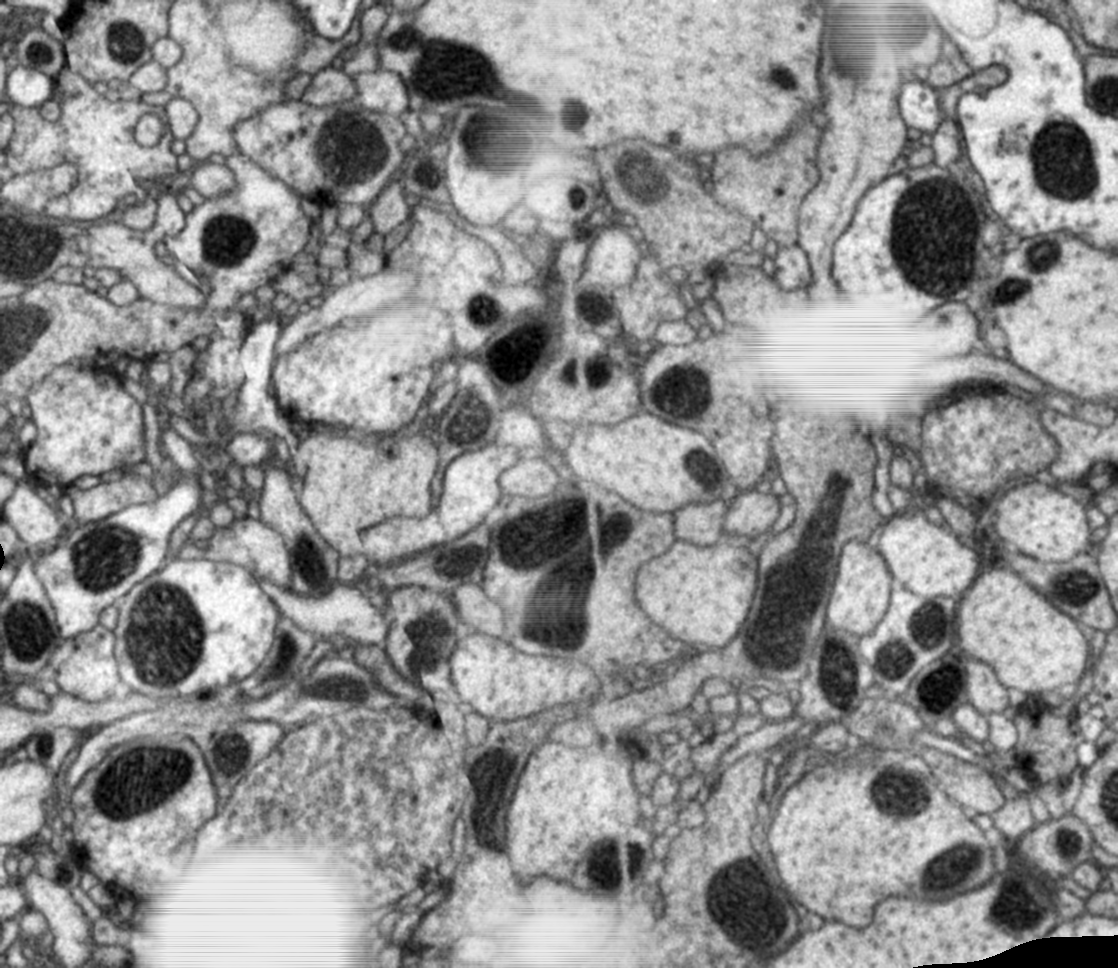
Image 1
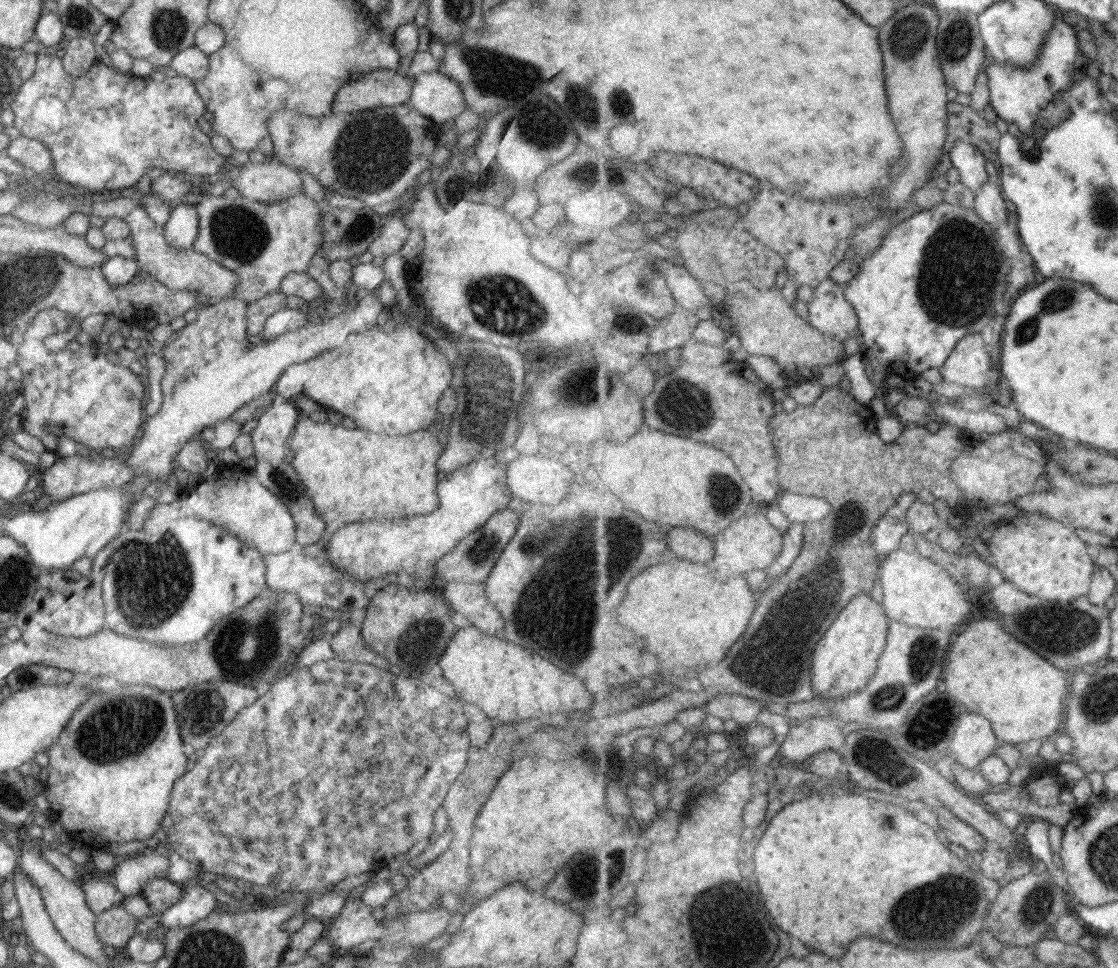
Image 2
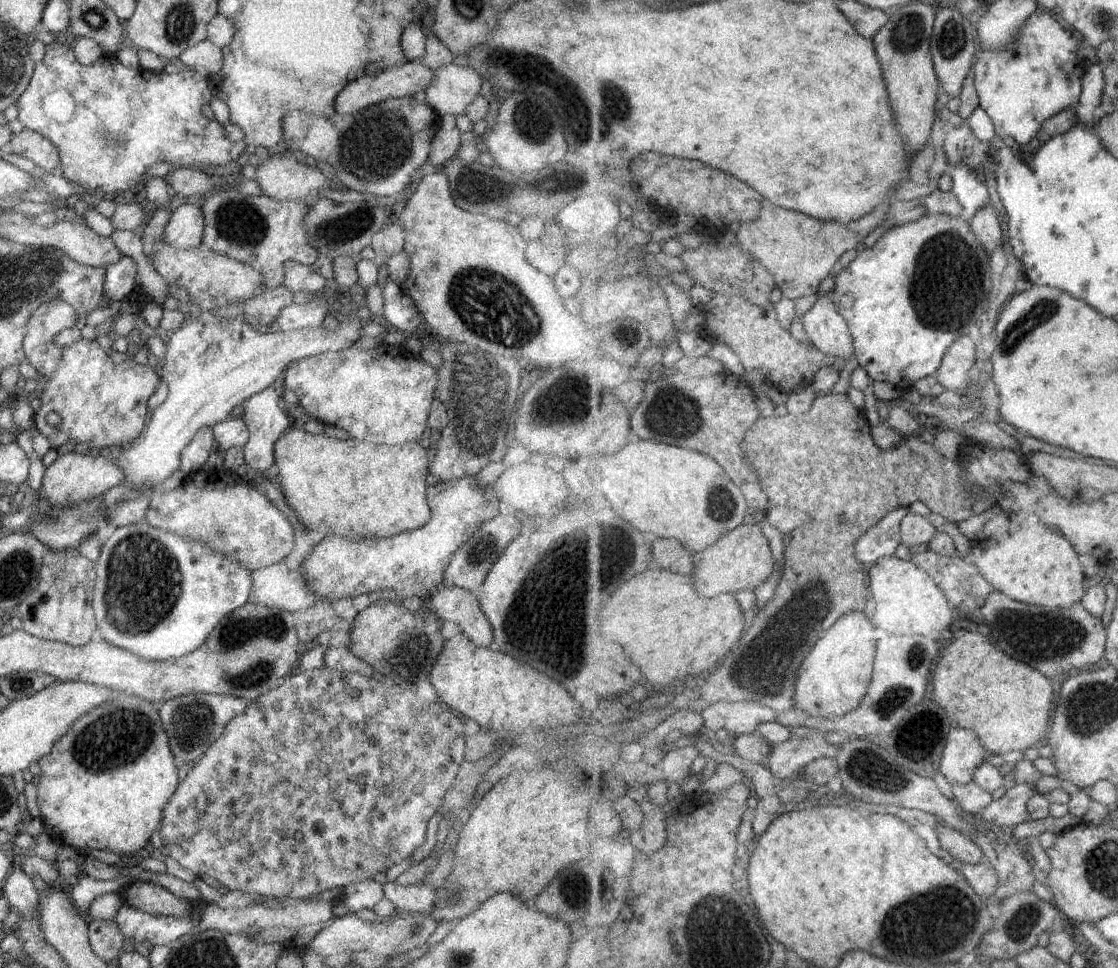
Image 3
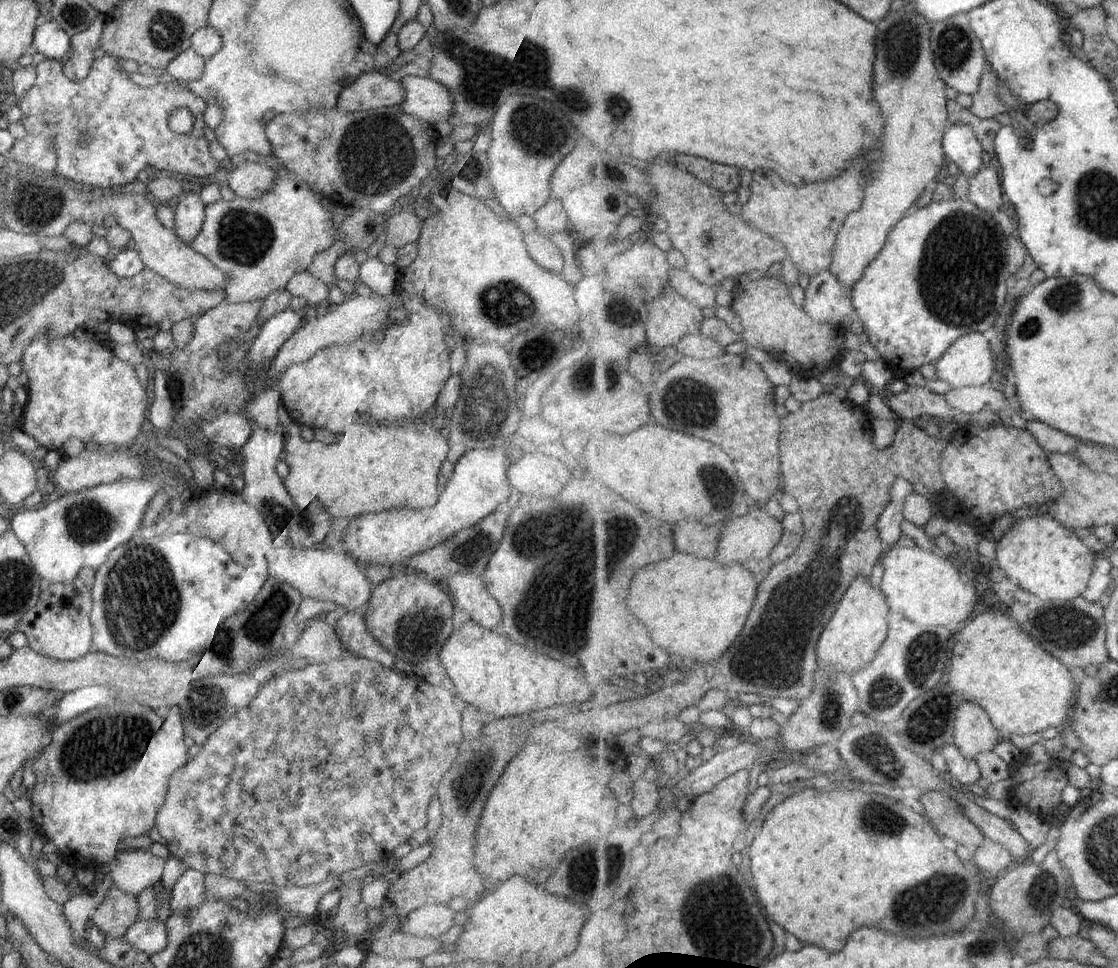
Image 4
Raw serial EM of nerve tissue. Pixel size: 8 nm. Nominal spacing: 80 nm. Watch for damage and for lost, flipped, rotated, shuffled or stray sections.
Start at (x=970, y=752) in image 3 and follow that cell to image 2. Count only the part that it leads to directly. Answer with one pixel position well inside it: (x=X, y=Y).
(x=975, y=740)

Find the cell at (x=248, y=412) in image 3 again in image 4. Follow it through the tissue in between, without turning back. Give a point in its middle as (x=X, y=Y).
(x=308, y=521)

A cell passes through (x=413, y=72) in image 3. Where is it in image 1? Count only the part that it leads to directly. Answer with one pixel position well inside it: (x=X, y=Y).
(x=331, y=87)

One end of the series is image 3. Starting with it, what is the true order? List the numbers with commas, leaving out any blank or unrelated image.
3, 2, 4, 1

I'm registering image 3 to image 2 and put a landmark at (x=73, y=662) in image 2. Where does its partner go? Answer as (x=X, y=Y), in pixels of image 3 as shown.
(x=65, y=670)

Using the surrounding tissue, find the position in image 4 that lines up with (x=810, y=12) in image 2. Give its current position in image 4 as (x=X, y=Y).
(x=808, y=8)

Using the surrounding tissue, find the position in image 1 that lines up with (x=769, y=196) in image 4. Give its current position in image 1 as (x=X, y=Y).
(x=733, y=182)

